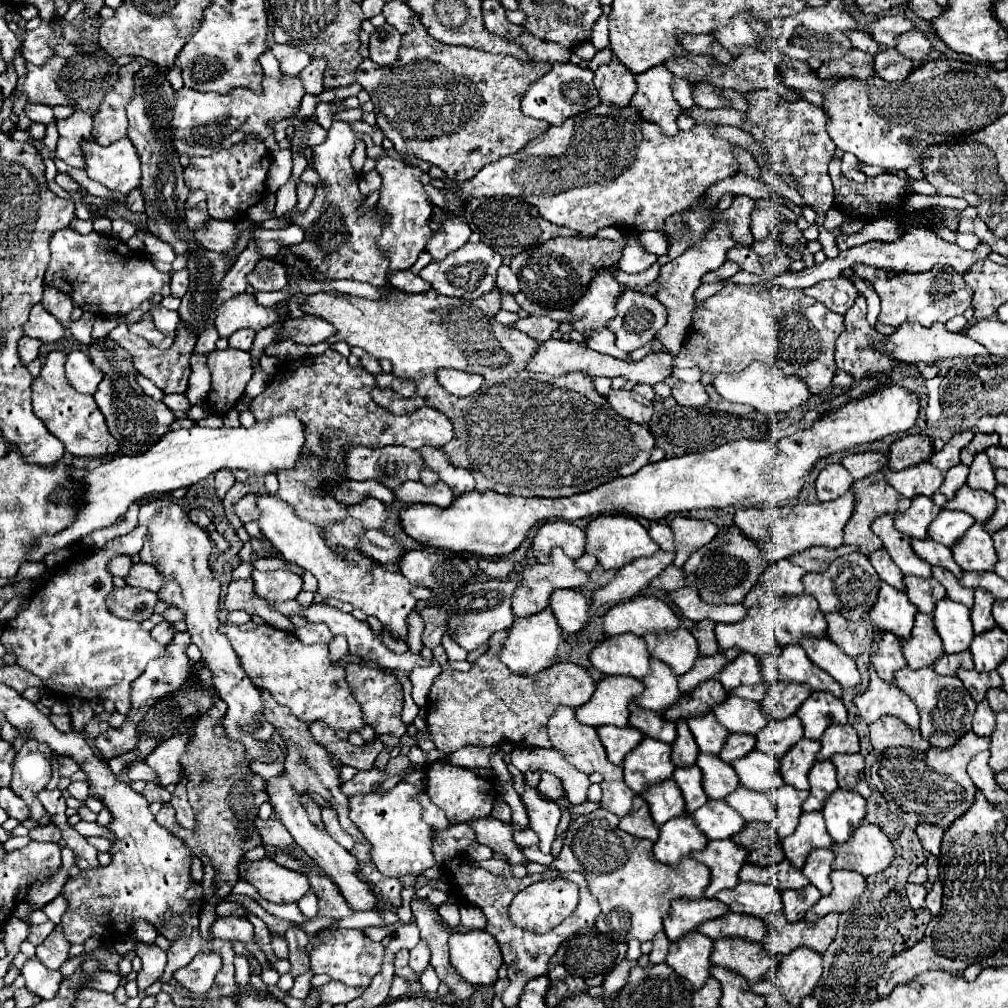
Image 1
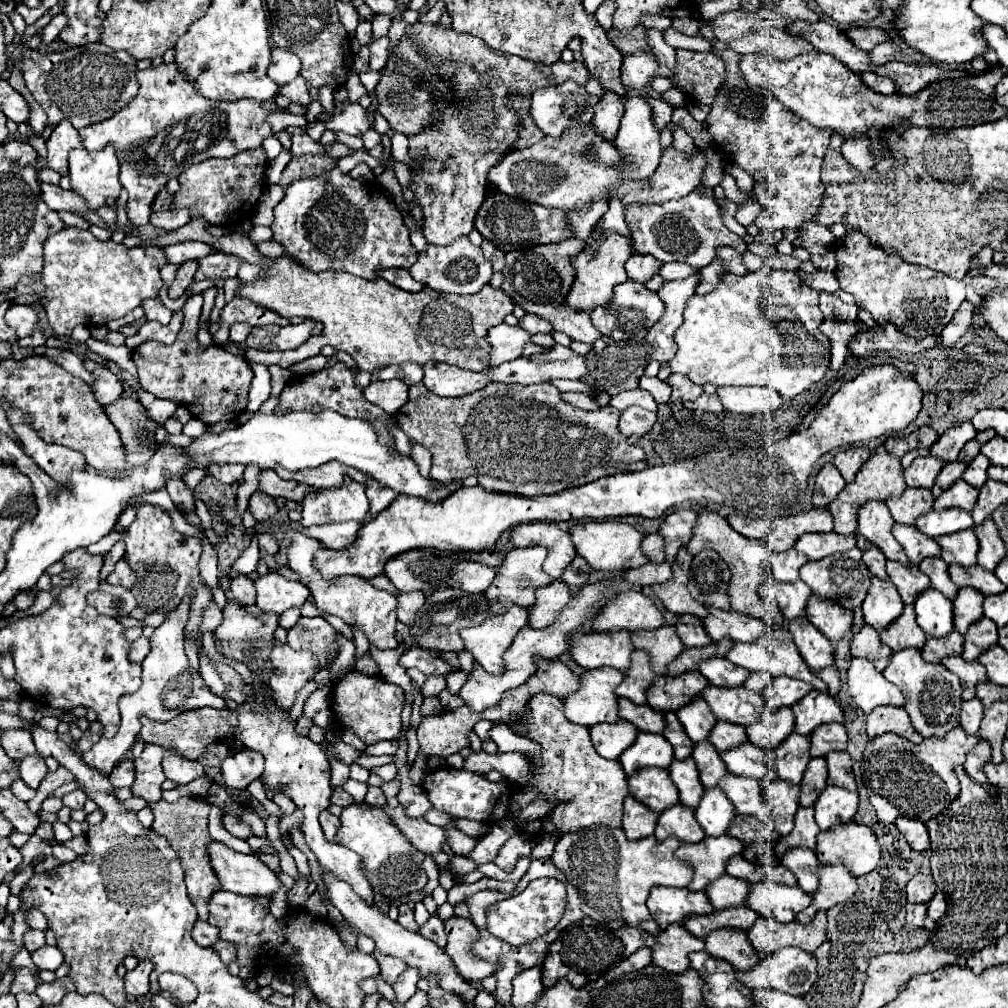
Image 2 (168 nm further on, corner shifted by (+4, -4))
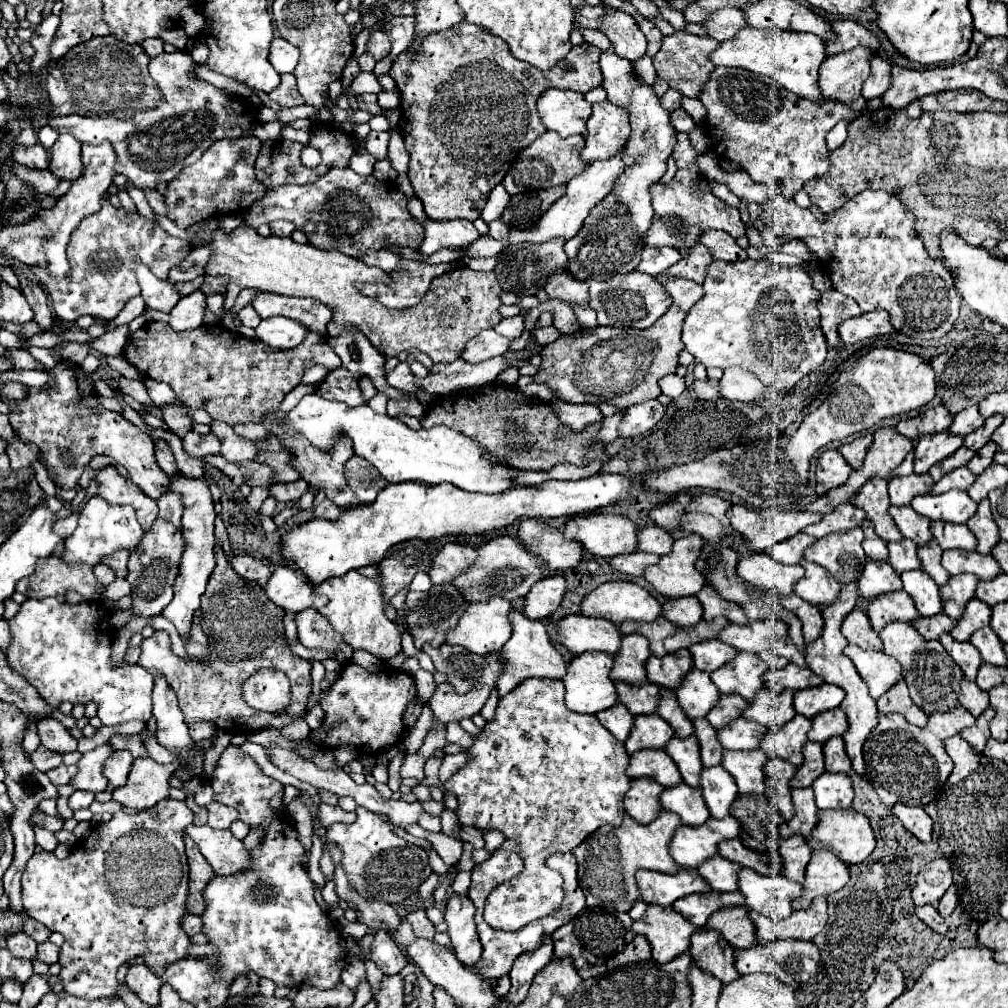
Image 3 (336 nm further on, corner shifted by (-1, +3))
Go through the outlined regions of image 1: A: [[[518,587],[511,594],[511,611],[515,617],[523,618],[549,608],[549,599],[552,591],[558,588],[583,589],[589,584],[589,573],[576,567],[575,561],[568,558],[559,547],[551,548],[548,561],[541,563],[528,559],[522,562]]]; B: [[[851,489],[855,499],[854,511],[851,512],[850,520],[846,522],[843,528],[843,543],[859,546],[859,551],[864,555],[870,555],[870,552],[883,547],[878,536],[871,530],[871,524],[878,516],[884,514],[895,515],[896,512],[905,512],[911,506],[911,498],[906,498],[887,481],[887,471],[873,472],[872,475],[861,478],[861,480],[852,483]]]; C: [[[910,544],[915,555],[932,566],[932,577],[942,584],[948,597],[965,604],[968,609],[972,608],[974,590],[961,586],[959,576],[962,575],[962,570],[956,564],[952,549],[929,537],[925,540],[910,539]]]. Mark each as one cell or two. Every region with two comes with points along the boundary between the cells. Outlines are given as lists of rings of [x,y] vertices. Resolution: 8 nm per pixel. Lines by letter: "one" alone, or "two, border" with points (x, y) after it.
A: one
B: one
C: two, border (932, 566), (939, 565), (945, 567), (958, 578)

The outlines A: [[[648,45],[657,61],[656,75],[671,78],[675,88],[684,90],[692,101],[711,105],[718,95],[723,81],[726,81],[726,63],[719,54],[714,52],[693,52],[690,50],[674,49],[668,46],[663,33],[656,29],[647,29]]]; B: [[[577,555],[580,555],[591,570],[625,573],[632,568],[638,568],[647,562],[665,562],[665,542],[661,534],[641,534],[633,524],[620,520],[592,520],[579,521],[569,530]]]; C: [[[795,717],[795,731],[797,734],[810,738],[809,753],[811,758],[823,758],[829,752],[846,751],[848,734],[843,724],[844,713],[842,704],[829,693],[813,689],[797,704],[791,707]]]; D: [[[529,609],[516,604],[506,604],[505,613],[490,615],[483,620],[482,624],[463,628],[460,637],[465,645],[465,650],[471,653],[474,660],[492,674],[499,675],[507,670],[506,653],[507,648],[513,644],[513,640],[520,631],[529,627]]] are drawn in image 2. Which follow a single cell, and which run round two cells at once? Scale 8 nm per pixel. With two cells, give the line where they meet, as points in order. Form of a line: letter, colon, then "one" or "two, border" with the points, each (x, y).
A: two, border (676, 49), (674, 64), (672, 79)
B: two, border (645, 536), (641, 540), (640, 549), (651, 561)
C: two, border (842, 723), (836, 721), (822, 723), (809, 736)
D: one

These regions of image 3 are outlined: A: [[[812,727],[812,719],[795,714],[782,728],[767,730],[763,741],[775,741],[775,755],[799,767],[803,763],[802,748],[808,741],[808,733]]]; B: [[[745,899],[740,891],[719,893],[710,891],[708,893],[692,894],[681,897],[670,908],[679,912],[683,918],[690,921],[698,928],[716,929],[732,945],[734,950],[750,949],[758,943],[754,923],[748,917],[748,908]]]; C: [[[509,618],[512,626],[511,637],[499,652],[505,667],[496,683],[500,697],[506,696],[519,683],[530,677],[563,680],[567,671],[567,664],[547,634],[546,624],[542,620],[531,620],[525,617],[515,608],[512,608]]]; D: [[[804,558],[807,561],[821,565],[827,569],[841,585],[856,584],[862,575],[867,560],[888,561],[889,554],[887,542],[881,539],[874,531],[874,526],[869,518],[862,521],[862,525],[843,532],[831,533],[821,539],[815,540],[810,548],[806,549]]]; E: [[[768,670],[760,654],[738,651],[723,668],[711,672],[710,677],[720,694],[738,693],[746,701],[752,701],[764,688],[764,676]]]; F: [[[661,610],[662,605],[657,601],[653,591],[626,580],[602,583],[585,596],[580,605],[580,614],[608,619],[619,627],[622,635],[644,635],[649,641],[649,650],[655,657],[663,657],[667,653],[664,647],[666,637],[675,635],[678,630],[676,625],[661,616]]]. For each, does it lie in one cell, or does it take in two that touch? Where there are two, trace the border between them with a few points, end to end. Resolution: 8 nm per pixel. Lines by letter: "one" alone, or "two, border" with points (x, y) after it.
A: one
B: two, border (743, 904), (719, 908), (706, 921), (704, 927)
C: one
D: two, border (860, 525), (863, 533), (861, 546), (869, 558)
E: one
F: two, border (660, 616), (650, 621), (629, 619), (617, 625)

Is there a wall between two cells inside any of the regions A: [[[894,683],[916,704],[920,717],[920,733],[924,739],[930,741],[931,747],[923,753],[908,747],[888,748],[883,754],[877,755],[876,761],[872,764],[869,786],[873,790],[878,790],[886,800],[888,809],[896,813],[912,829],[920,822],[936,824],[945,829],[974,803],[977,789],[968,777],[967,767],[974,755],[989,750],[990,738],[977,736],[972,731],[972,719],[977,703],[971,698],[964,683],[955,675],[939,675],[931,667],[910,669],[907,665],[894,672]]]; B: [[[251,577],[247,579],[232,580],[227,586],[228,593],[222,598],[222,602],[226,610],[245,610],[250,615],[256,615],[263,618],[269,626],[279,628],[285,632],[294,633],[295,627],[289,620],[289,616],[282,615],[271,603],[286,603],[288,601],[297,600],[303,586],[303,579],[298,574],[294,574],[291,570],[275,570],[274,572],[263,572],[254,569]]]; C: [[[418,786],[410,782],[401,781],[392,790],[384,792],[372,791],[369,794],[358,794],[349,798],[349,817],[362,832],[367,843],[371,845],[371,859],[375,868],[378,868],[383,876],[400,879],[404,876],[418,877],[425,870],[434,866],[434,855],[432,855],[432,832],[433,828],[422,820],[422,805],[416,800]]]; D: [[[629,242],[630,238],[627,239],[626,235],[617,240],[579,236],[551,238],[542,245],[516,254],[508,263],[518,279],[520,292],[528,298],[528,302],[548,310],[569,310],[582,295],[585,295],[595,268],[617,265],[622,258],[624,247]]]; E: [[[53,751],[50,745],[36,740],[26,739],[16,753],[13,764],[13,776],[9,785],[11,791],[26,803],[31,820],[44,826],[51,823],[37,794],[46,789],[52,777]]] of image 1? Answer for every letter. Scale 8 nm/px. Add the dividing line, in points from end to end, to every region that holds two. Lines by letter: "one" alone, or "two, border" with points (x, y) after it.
A: two, border (971, 731), (967, 731), (948, 747), (931, 747)
B: two, border (251, 577), (254, 582), (255, 593), (270, 603)
C: one
D: one
E: one

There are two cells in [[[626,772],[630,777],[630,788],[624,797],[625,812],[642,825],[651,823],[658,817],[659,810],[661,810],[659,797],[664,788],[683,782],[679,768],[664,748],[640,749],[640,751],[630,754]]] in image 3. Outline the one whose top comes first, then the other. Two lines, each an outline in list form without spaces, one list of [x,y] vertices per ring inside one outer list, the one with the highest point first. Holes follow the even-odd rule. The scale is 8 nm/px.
[[[664,748],[640,749],[630,754],[626,772],[630,779],[649,777],[664,788],[683,782],[679,768]]]
[[[649,777],[630,779],[630,788],[624,797],[624,808],[635,821],[642,825],[658,817],[661,805],[659,797],[664,787]]]

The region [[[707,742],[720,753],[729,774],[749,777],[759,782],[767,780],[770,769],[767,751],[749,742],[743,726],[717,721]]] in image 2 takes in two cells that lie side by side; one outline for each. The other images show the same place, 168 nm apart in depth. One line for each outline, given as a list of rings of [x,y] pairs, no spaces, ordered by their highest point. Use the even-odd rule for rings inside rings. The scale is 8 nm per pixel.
[[[717,721],[712,731],[710,731],[707,742],[710,742],[718,753],[722,753],[731,748],[736,748],[736,746],[745,744],[749,740],[743,726]]]
[[[751,742],[720,753],[729,774],[749,777],[759,782],[767,780],[769,771],[767,751]]]

